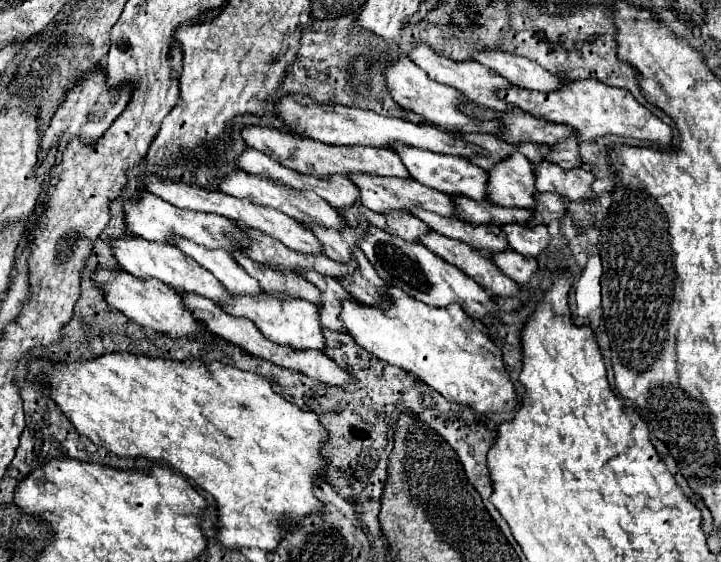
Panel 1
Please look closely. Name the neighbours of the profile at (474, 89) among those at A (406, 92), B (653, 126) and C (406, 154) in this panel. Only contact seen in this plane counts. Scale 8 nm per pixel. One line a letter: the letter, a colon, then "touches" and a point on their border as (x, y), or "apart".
A: touches (434, 80)
B: touches (503, 99)
C: apart

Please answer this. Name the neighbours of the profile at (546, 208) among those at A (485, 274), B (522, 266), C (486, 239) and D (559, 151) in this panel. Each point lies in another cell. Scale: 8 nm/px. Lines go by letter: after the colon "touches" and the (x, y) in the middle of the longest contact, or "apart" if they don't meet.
A: apart
B: apart
C: apart
D: apart

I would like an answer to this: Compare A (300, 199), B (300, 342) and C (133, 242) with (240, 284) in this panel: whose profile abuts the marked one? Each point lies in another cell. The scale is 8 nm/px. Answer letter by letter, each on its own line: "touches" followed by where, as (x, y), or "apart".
A: apart
B: touches (247, 294)
C: touches (201, 266)

